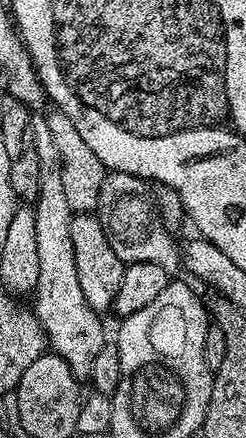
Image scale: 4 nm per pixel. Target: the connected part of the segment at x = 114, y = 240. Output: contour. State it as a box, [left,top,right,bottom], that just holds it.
[97,171,179,272]

